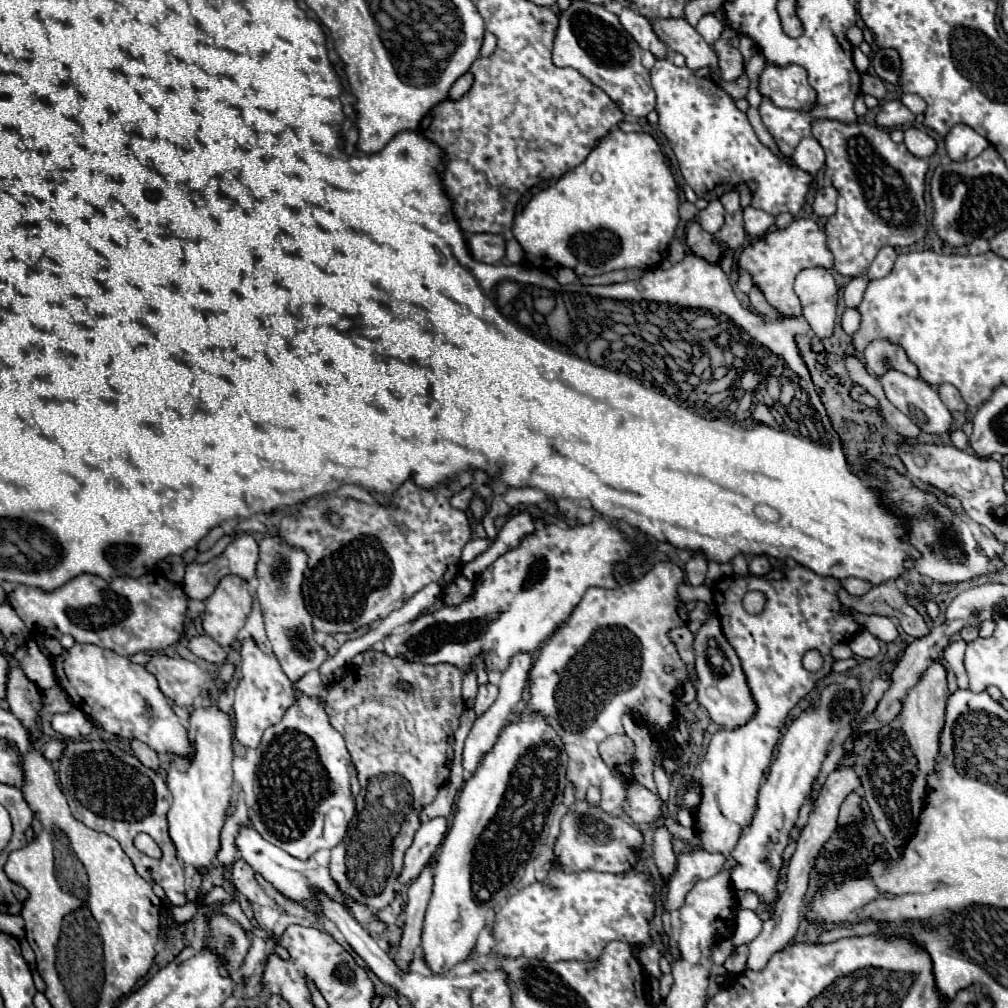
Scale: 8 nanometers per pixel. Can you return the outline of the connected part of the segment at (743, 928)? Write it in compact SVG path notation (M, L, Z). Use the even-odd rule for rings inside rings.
M752 910L740 912L740 914L736 916L734 934L732 934L732 944L734 944L734 948L752 942L760 932L762 932L762 920L758 918L758 914L752 912Z

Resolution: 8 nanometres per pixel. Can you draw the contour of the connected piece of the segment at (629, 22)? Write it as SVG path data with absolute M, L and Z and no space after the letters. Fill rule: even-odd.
M624 8L618 18L620 18L622 26L630 32L630 36L640 44L640 48L650 50L656 58L668 58L668 54L670 54L668 44L664 44L664 42L656 36L656 32L654 32L654 28L652 28L652 22L650 22L646 16L638 14L638 12L632 10L632 8Z

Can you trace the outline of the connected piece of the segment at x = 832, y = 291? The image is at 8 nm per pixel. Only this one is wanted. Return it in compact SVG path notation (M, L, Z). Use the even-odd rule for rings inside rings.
M804 268L796 276L794 290L804 306L804 318L824 338L833 334L837 313L838 287L826 268Z

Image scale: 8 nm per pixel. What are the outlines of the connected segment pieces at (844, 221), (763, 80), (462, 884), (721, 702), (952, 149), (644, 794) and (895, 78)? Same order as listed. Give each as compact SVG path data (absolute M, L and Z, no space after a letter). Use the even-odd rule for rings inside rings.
M820 118L812 122L812 136L822 144L826 152L824 178L830 180L832 186L838 190L838 210L834 216L828 218L824 228L828 250L834 256L834 270L850 278L862 276L882 246L904 248L914 246L918 240L926 238L930 228L930 222L924 216L924 190L928 172L926 160L910 156L904 144L896 144L890 138L888 130L864 120L840 124L838 120Z
M766 64L758 78L758 92L778 108L808 112L816 106L816 90L808 84L808 72L800 64L788 64L788 68Z
M524 710L518 720L506 724L494 748L484 754L480 766L464 784L456 804L452 828L446 832L446 838L438 850L438 862L434 868L434 894L430 898L422 930L422 952L432 972L446 974L458 962L466 960L480 930L486 926L488 916L506 904L508 896L520 890L524 872L534 866L542 846L546 844L550 824L562 806L566 770L568 754L560 736L548 728L548 722L544 716L540 716L540 712Z
M708 606L708 618L694 634L694 654L696 654L696 674L698 674L698 702L710 712L710 718L726 728L742 726L751 719L756 711L756 704L752 698L740 660L732 646L728 644L714 606Z
M956 124L946 136L946 150L952 160L970 160L988 148L988 140L966 124Z
M634 784L632 788L628 788L628 798L622 808L632 818L634 824L638 822L654 824L660 818L660 806L662 802L648 788Z
M880 48L872 56L872 68L882 80L886 80L890 84L900 84L902 60L900 60L900 54L894 48Z

